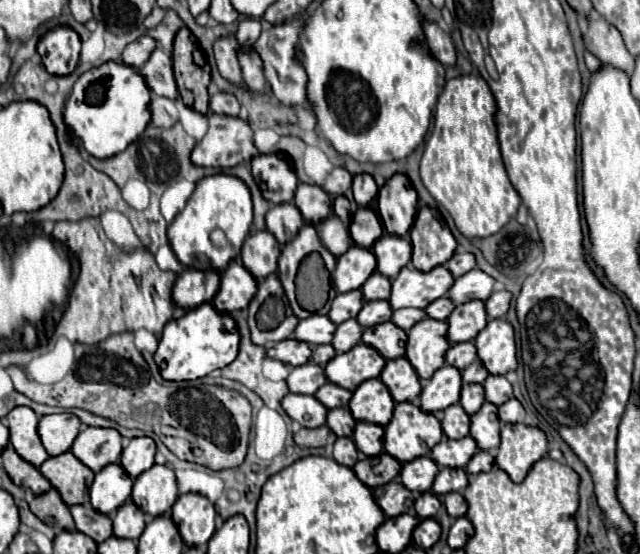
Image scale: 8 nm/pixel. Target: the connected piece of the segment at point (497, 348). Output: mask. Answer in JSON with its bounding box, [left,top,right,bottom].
[475,319,517,375]

